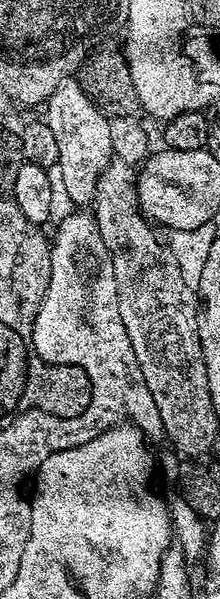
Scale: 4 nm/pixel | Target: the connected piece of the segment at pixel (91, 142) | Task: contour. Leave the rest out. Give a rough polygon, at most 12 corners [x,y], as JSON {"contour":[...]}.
{"contour":[[76,80],[46,121],[72,206],[91,207],[114,157],[110,119]]}

